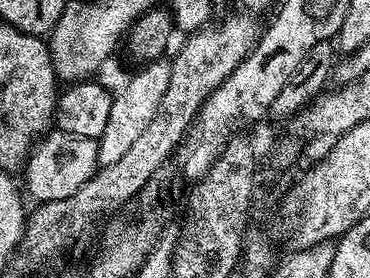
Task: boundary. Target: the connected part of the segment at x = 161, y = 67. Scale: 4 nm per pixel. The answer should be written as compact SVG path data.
M168 58L156 59L140 68L138 75L133 75L125 83L125 88L114 94L111 105L111 118L107 121L107 129L103 129L97 145L97 161L101 167L115 165L115 161L123 161L127 149L143 134L143 129L151 125L151 117L155 117L159 105L163 102L163 93L167 93L167 85L171 82L171 62Z

